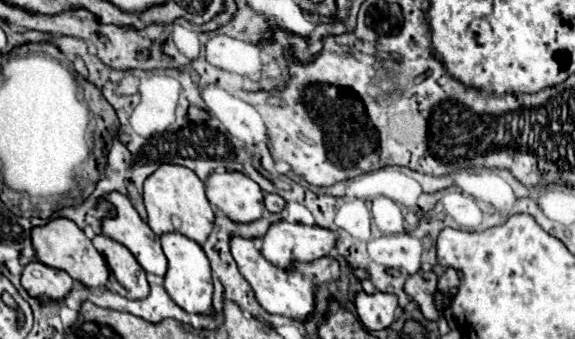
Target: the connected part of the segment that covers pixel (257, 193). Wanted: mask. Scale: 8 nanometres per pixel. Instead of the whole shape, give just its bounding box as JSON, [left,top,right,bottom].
[204,171,264,223]

